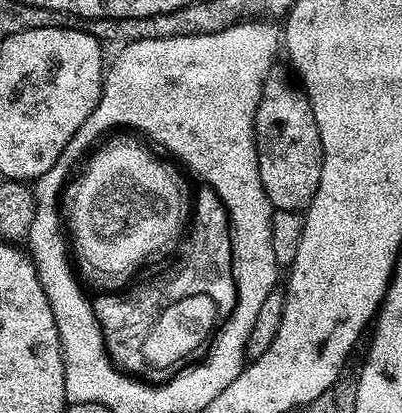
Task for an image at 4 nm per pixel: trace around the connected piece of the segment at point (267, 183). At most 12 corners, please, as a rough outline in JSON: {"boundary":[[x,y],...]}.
{"boundary":[[280,68],[257,98],[257,177],[304,212],[323,144],[309,97]]}

